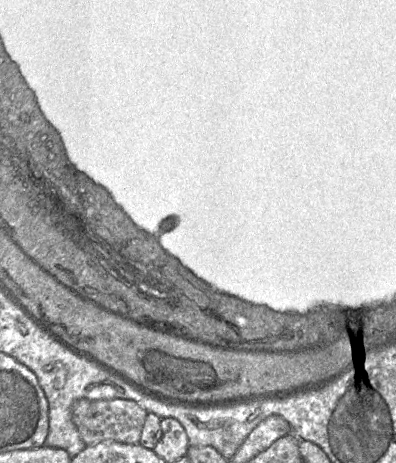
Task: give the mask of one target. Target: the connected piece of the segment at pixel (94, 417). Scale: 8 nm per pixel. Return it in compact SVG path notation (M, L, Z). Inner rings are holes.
M129 400L91 401L78 432L86 446L100 442L139 444L148 413Z

